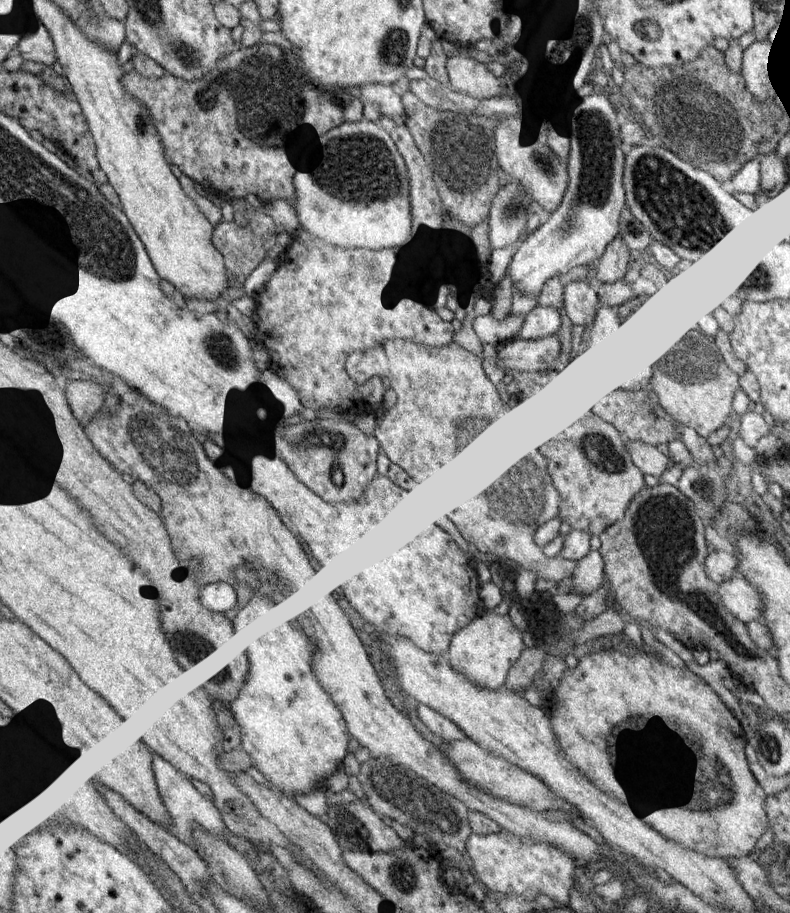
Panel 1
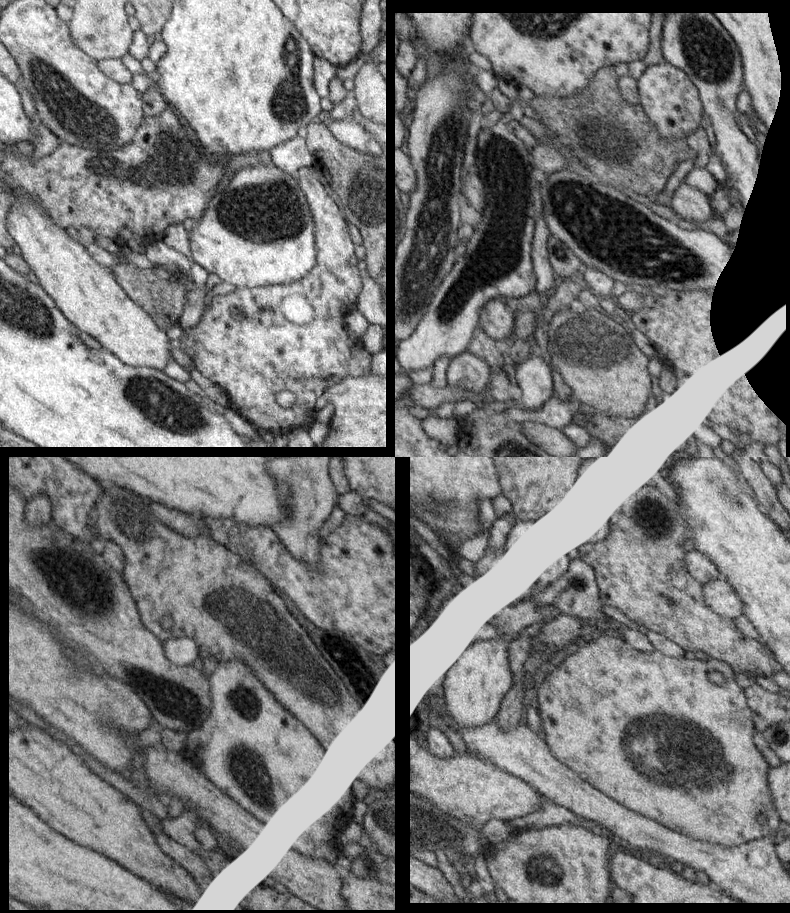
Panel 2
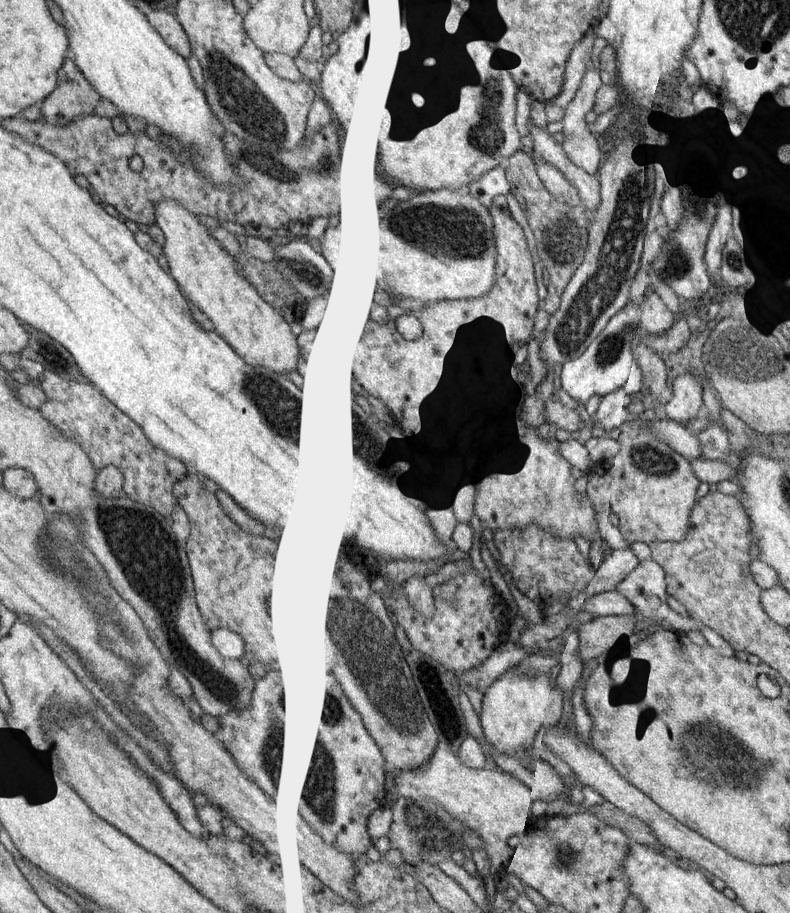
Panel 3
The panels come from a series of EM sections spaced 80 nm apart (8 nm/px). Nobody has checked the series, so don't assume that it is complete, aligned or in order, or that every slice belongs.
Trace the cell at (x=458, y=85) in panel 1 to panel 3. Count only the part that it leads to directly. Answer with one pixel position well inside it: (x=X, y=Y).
(x=580, y=146)

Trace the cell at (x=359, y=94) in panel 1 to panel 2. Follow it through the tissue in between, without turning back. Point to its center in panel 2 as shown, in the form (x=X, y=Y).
(x=290, y=156)

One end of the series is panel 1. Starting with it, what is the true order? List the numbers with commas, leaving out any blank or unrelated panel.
1, 2, 3

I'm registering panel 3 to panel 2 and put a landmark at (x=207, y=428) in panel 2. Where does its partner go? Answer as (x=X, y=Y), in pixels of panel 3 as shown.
(x=360, y=440)

